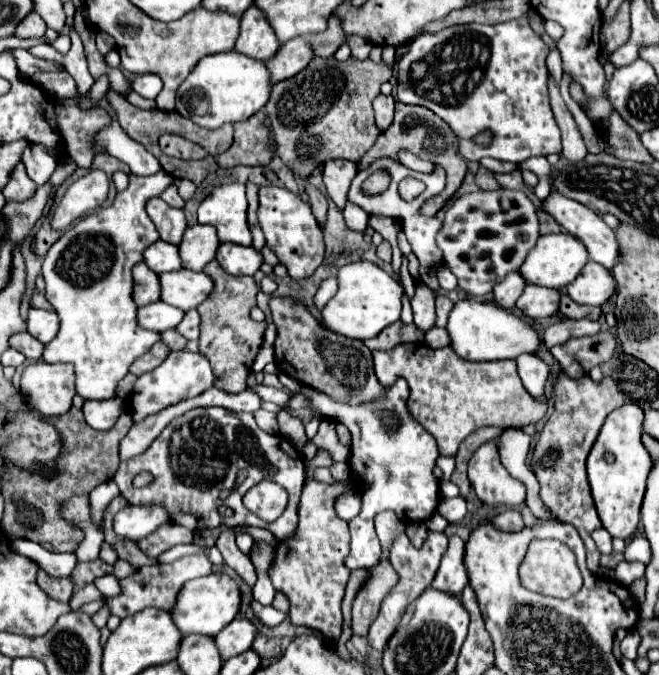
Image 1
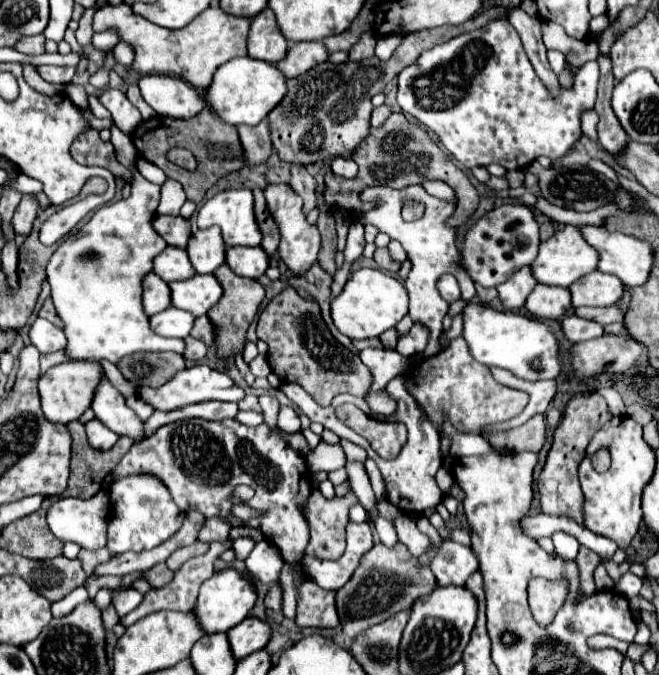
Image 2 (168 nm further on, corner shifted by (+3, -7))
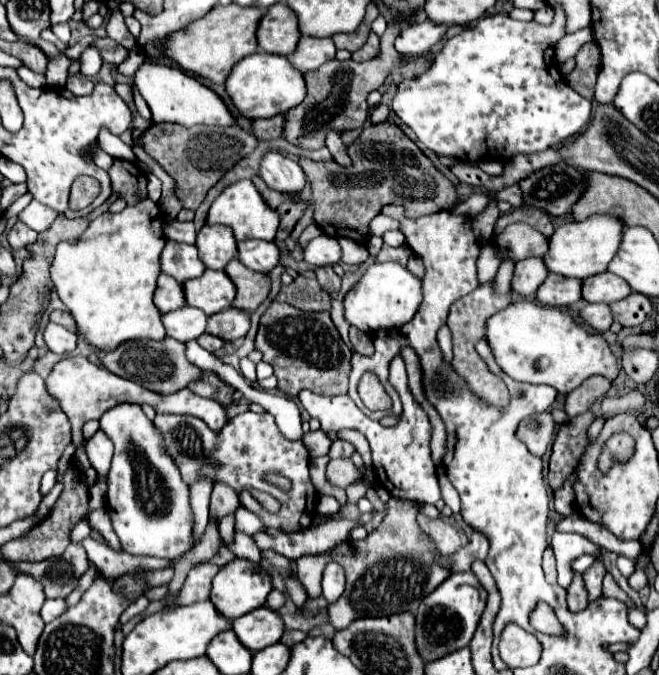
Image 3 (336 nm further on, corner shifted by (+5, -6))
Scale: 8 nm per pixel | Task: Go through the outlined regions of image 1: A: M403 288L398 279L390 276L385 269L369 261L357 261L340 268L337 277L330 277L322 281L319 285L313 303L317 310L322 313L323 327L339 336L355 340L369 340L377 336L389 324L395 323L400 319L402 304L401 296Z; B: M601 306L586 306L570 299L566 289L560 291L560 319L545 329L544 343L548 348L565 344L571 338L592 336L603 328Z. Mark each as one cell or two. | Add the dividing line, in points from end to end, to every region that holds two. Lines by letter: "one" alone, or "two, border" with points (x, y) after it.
A: two, border (336, 278), (336, 291), (320, 310)
B: two, border (560, 318), (586, 318), (599, 321)

